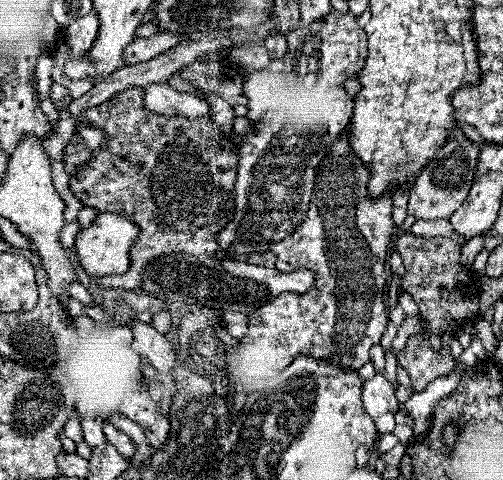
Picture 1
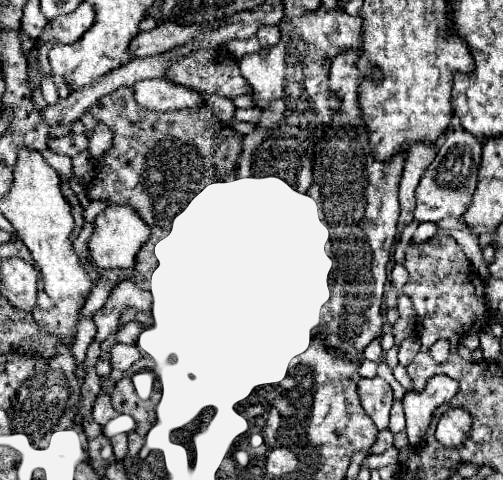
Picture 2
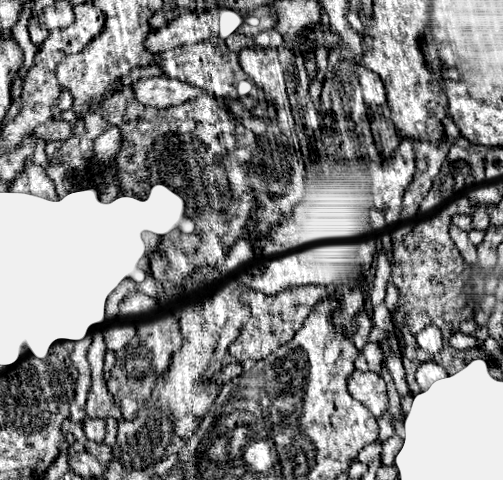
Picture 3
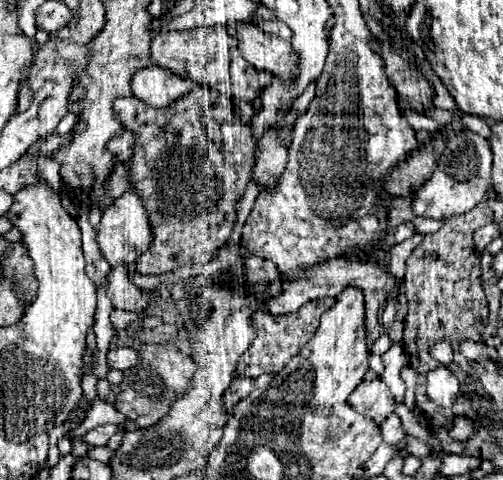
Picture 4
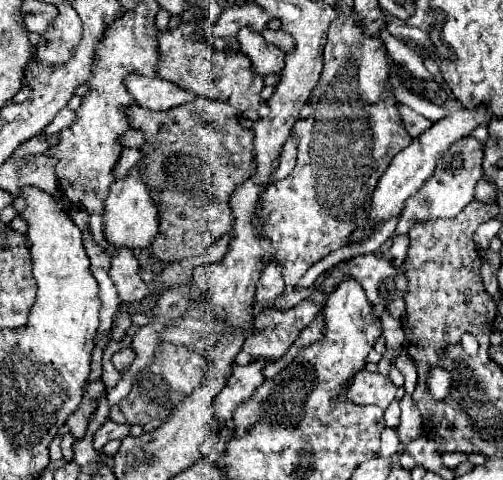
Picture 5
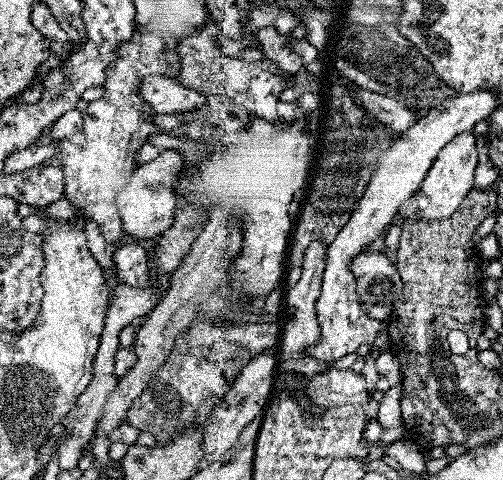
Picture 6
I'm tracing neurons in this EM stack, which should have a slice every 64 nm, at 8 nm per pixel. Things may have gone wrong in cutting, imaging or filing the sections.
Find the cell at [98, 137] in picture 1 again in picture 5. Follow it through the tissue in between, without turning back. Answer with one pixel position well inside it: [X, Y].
[131, 139]

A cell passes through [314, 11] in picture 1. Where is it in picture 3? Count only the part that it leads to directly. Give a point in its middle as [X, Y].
[302, 8]

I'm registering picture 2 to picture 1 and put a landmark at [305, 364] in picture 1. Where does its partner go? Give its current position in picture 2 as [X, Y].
[300, 367]

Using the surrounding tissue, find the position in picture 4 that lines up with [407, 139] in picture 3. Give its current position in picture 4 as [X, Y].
[406, 121]

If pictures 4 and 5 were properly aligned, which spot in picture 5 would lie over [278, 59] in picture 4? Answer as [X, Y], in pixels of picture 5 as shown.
[277, 66]

